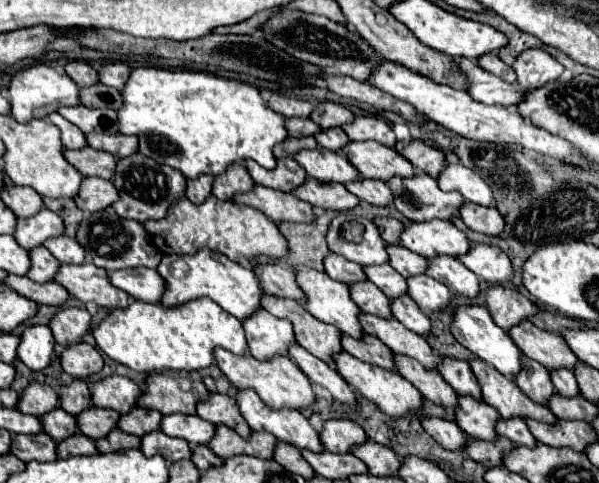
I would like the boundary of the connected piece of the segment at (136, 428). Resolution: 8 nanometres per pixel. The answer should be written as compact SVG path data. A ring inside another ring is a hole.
M136 408L136 410L130 410L128 414L120 416L118 428L128 434L134 434L134 436L144 436L152 430L160 430L160 418L162 418L162 414L156 410Z

